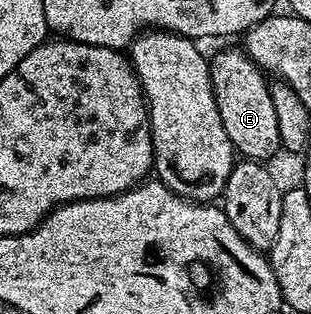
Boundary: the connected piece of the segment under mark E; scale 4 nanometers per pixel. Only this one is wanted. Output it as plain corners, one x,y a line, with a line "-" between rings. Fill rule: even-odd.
237,47
225,48
211,56
209,77
215,94
215,106
219,106
219,118
223,118
223,130
227,130
227,138
231,138
234,149
244,159
269,162
276,152
282,151
282,147
279,121
275,119
275,105
269,93
271,84
266,73
244,50

